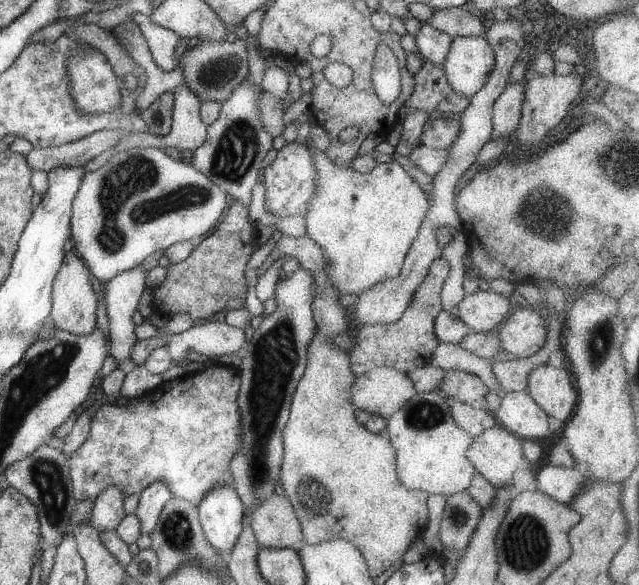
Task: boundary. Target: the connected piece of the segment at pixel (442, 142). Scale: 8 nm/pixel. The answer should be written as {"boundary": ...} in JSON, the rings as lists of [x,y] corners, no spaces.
{"boundary":[[[457,118],[427,119],[419,136],[420,144],[434,149],[448,149],[457,138],[460,120]]]}

